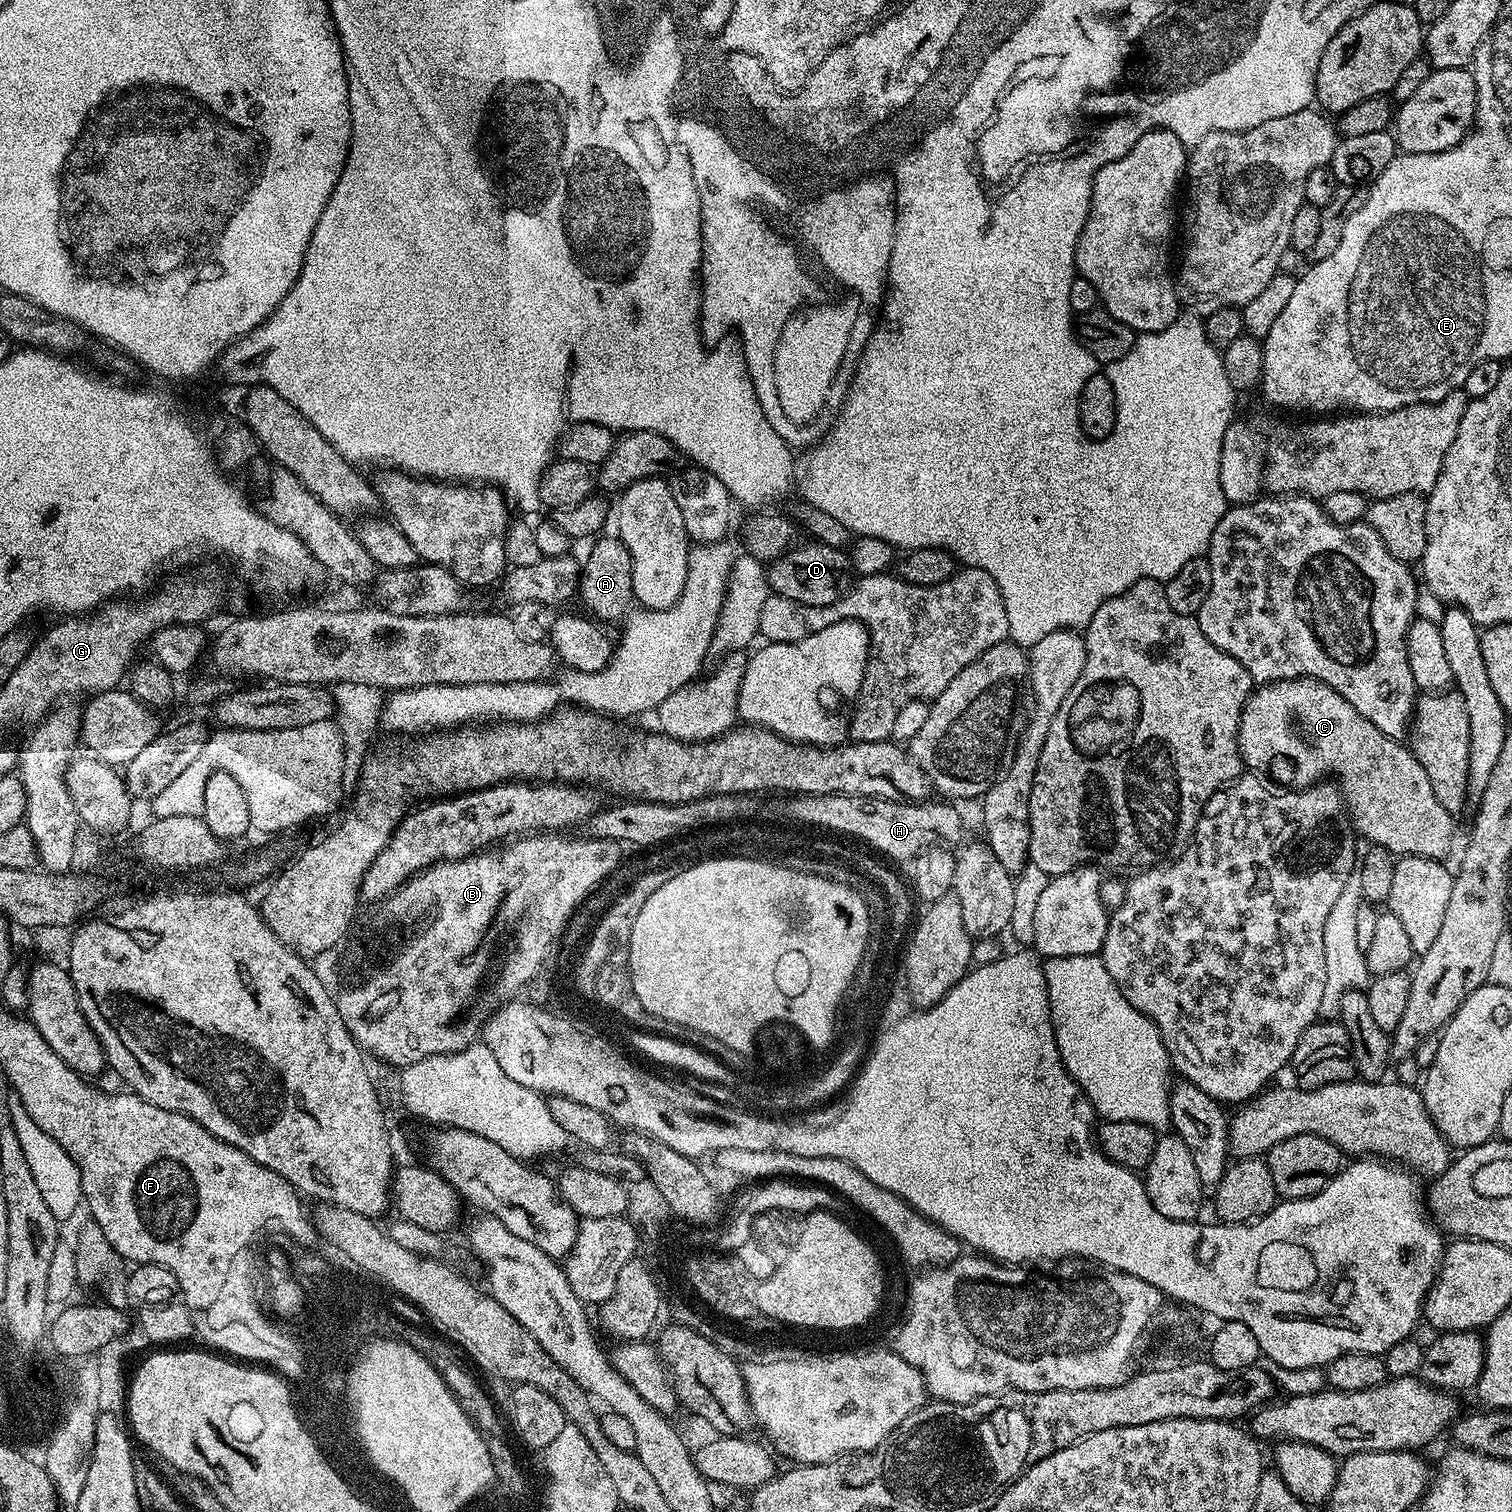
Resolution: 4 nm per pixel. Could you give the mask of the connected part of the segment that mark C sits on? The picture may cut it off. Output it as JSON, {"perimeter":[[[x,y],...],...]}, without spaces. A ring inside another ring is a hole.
{"perimeter":[[[1301,676],[1299,680],[1273,680],[1261,683],[1253,691],[1252,695],[1248,697],[1247,702],[1244,703],[1236,741],[1240,743],[1240,759],[1243,767],[1249,773],[1261,778],[1267,778],[1273,785],[1279,786],[1281,789],[1299,790],[1311,788],[1312,785],[1321,783],[1325,778],[1340,776],[1338,787],[1344,796],[1346,811],[1351,819],[1353,829],[1363,839],[1365,836],[1366,839],[1372,840],[1368,842],[1371,842],[1373,845],[1385,848],[1387,852],[1391,852],[1397,857],[1421,856],[1422,858],[1443,861],[1445,858],[1448,858],[1444,856],[1451,854],[1452,835],[1456,832],[1455,826],[1452,825],[1452,820],[1454,820],[1453,813],[1448,812],[1446,806],[1442,806],[1442,802],[1438,802],[1438,797],[1434,795],[1434,786],[1430,786],[1430,778],[1426,774],[1426,770],[1422,770],[1422,762],[1418,762],[1418,758],[1413,754],[1411,747],[1405,746],[1399,740],[1392,740],[1386,734],[1382,734],[1382,730],[1378,730],[1378,726],[1374,726],[1374,722],[1362,718],[1362,714],[1358,714],[1358,710],[1354,710],[1354,706],[1350,706],[1350,702],[1346,702],[1346,698],[1342,698],[1342,694],[1338,694],[1320,680],[1312,680],[1308,676]]]}

